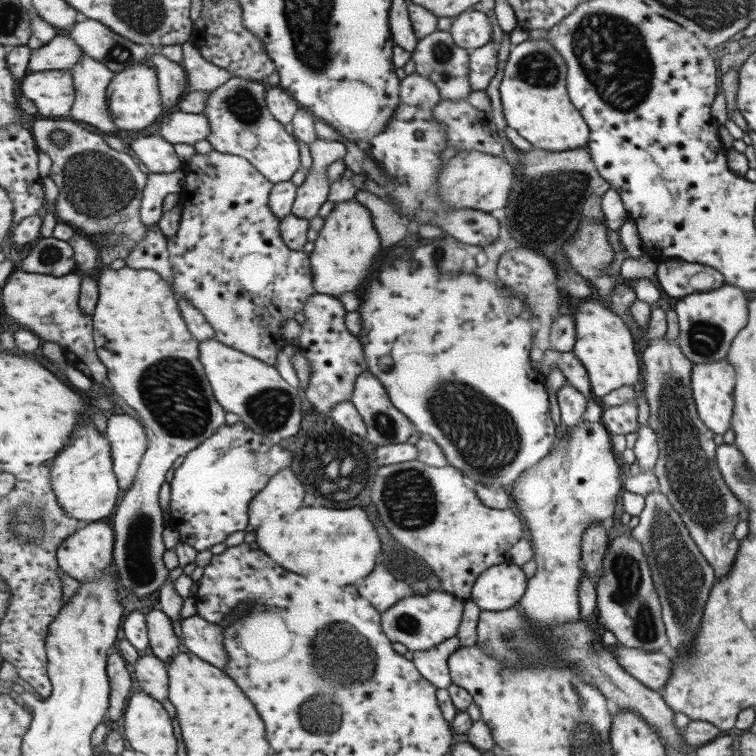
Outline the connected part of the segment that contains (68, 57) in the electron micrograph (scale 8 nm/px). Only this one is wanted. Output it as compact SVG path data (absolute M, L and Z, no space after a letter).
M57 35L49 45L35 49L30 60L31 72L50 70L71 70L83 55L87 55L81 46L70 36Z

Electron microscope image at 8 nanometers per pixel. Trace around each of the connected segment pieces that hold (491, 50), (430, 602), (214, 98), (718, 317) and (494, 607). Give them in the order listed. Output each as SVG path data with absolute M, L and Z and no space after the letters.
M493 43L474 50L470 54L470 81L472 91L485 91L497 76L499 50Z
M436 590L428 596L414 594L382 613L382 627L393 643L402 643L413 652L429 650L453 636L457 637L466 602L467 598L456 597L445 590Z
M240 77L231 78L229 82L219 86L210 94L204 110L204 115L210 122L210 133L208 134L208 142L212 145L213 150L225 154L233 154L235 156L243 156L251 161L260 171L274 184L280 182L291 181L297 170L302 170L301 152L297 146L298 139L285 130L284 124L277 120L276 116L268 107L266 100L267 88L259 82L251 79L243 79Z
M727 283L722 285L717 290L685 295L673 304L679 329L676 345L692 363L708 363L725 358L732 338L747 322L748 301L745 292Z
M512 561L507 564L497 564L476 580L472 590L471 600L475 601L481 610L502 611L519 604L528 587L528 575L521 566L515 565Z

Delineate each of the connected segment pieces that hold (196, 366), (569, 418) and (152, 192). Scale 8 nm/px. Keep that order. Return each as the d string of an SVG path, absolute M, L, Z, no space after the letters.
M123 267L119 270L101 268L97 276L99 283L99 304L95 310L95 336L97 354L101 362L109 368L108 384L114 393L140 415L147 431L148 447L141 461L139 472L129 492L115 512L113 529L117 534L114 548L115 566L118 567L119 584L123 593L131 591L141 598L160 590L168 580L170 571L163 562L163 530L165 518L159 504L159 490L165 484L165 476L175 468L179 456L187 456L211 438L221 426L225 426L227 411L216 399L214 390L200 359L200 342L189 330L188 324L179 308L178 297L173 285L153 269Z
M566 381L557 392L557 400L562 422L569 432L574 431L576 426L585 421L584 414L591 398Z
M179 169L171 174L149 173L148 183L143 193L140 213L147 228L158 225L164 217L165 198L172 192L181 193L184 188L185 172Z

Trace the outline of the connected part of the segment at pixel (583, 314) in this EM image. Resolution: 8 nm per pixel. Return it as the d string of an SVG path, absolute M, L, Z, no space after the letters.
M590 298L581 300L574 308L574 319L577 329L577 342L574 346L574 353L588 370L589 378L593 387L594 399L607 396L610 390L619 386L630 386L635 389L635 382L639 384L639 358L633 350L633 340L625 324L609 312L602 300Z

